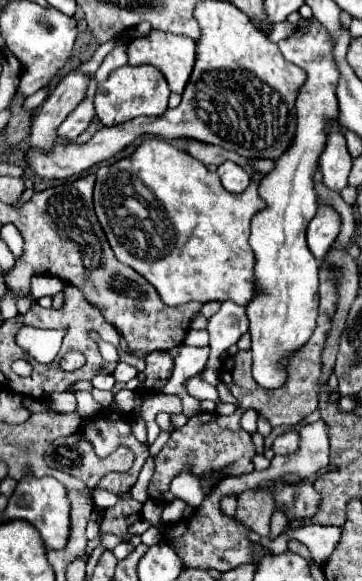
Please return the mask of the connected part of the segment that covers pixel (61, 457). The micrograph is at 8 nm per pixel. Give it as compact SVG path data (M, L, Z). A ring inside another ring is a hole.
M74 432L52 442L46 450L46 462L50 468L60 468L82 482L100 482L108 472L130 470L134 452L130 448L122 448L112 452L108 458L98 458L94 454L94 446L80 432Z

